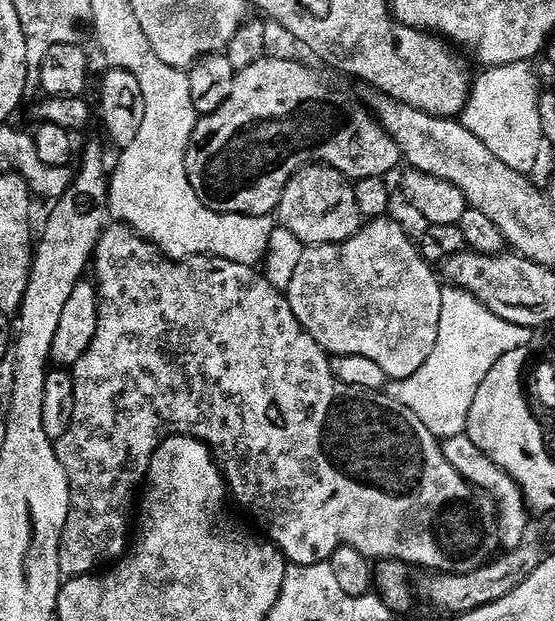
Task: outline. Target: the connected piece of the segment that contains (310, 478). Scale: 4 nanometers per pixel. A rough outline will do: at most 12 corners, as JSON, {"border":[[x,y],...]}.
{"border":[[94,253],[61,577],[211,447],[289,565],[470,574],[498,509],[255,267]]}

